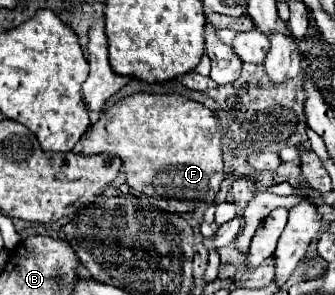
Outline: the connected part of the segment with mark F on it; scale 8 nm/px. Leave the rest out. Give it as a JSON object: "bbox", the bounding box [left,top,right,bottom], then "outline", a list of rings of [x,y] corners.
{"bbox":[82,92,222,204],"outline":[[[138,92],[128,98],[122,98],[114,106],[106,108],[96,124],[92,124],[88,138],[82,140],[84,154],[112,152],[124,162],[126,184],[130,188],[144,192],[154,198],[184,198],[184,200],[202,200],[214,204],[214,198],[222,182],[222,152],[220,152],[220,132],[212,112],[186,96],[180,94],[150,94]]]}

